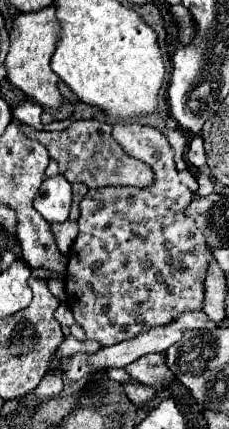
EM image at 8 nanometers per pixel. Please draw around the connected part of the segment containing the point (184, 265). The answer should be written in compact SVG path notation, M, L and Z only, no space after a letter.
M119 121L113 125L113 137L131 157L137 157L151 165L151 169L155 171L155 183L145 189L124 186L89 189L89 193L81 201L79 235L73 243L73 251L69 253L65 277L67 297L73 299L67 301L67 305L73 311L75 321L83 327L85 337L99 341L101 345L115 345L155 325L167 325L185 311L201 311L201 275L203 269L209 267L207 241L195 227L193 219L183 215L183 209L195 195L179 181L173 161L173 149L167 143L165 135L149 125Z

